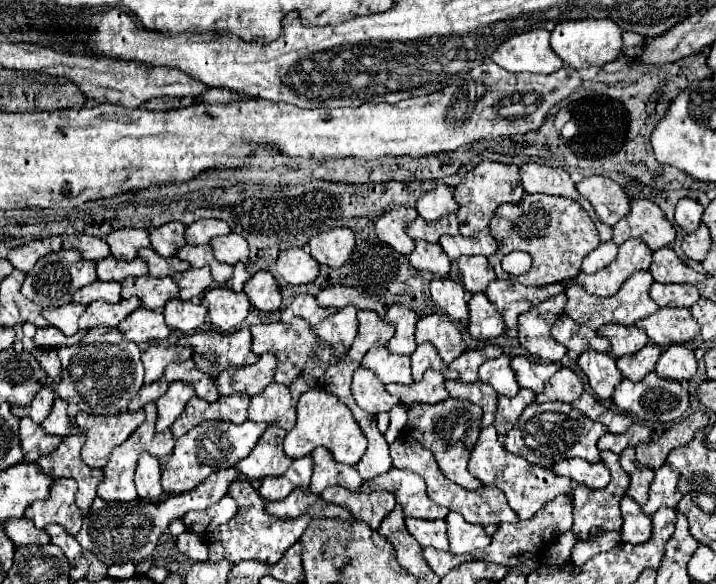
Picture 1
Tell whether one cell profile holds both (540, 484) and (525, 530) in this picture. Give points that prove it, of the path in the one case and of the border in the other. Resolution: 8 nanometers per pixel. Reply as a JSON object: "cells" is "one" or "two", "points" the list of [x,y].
{"cells":"two","points":[[521,518],[533,517],[556,495],[561,495],[562,493],[571,494]]}

